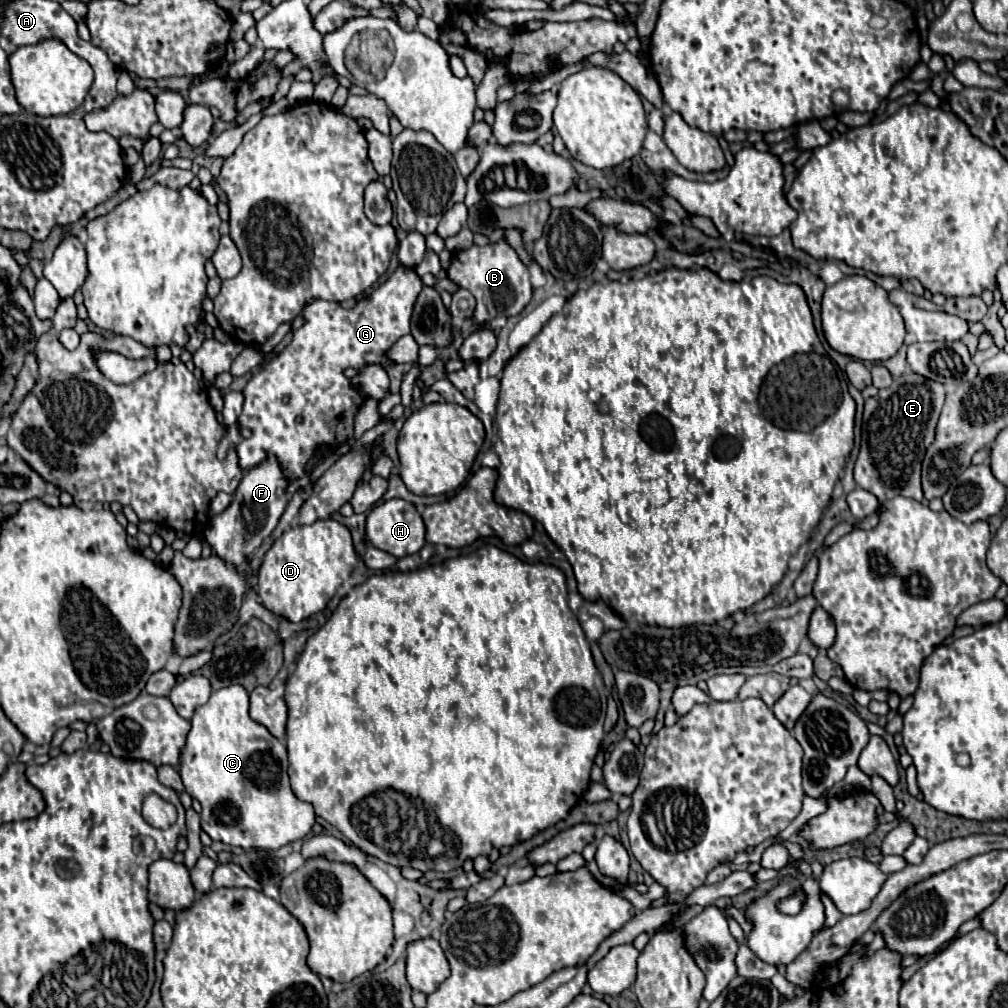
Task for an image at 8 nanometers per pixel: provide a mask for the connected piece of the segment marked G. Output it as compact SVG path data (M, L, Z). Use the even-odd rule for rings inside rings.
M398 267L378 289L374 289L368 297L362 297L352 309L344 309L340 303L324 301L324 299L312 299L304 305L302 317L306 323L294 331L292 341L286 345L286 349L272 361L264 363L260 367L260 373L254 373L252 379L244 387L244 409L238 417L240 427L250 429L252 435L248 439L242 439L236 445L238 453L238 465L240 469L248 471L268 457L276 457L282 475L288 481L302 479L308 467L308 461L316 455L318 449L328 447L336 449L352 439L354 435L354 419L358 409L364 405L366 397L360 389L354 387L354 383L344 375L344 369L362 369L366 365L394 365L392 359L388 359L390 347L404 335L410 333L410 317L416 303L416 297L422 289L422 281L416 275L416 271L404 271L404 267ZM288 395L290 401L284 403L282 397Z

